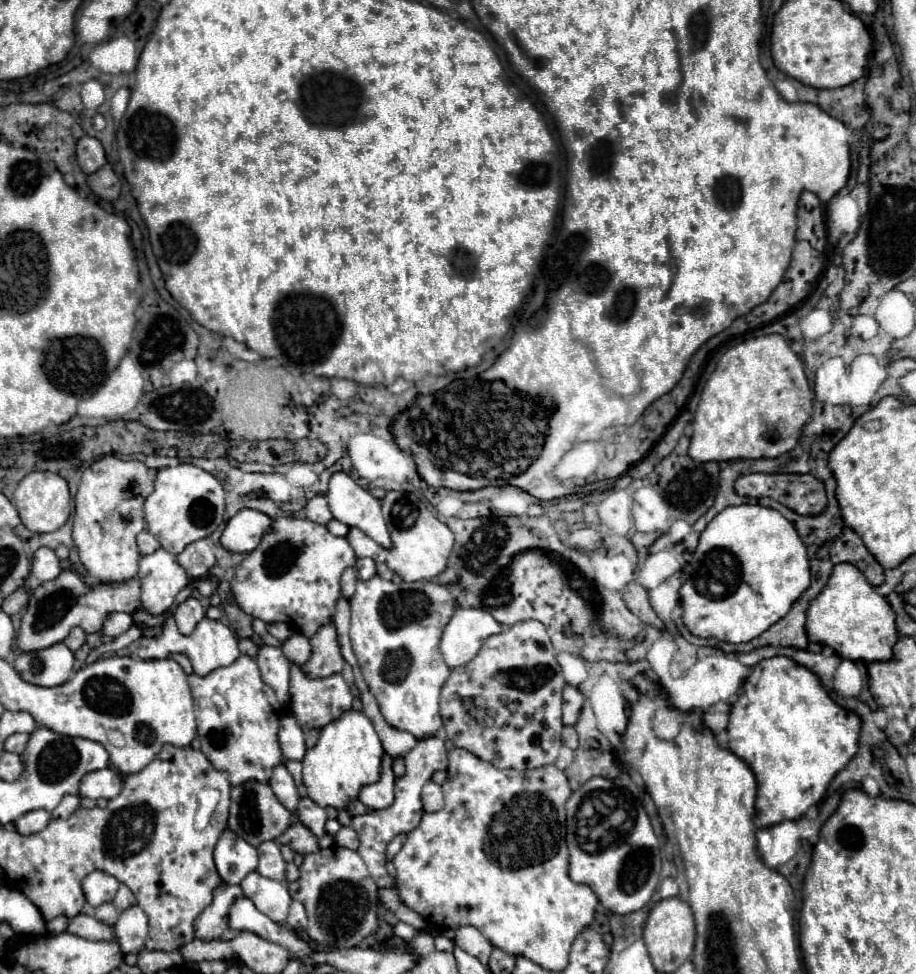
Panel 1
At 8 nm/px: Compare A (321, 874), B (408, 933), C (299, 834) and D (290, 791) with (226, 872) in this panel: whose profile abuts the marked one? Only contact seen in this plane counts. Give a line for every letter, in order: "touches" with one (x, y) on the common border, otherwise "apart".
A: apart
B: apart
C: apart
D: apart

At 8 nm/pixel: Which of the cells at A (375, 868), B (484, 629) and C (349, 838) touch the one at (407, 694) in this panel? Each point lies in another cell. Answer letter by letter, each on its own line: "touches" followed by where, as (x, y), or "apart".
A: touches (425, 737)
B: touches (439, 643)
C: apart

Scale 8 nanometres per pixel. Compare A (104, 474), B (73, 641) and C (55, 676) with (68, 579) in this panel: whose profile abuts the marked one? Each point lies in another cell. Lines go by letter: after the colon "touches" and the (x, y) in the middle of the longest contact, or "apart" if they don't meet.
A: touches (115, 581)
B: touches (71, 629)
C: touches (40, 648)

